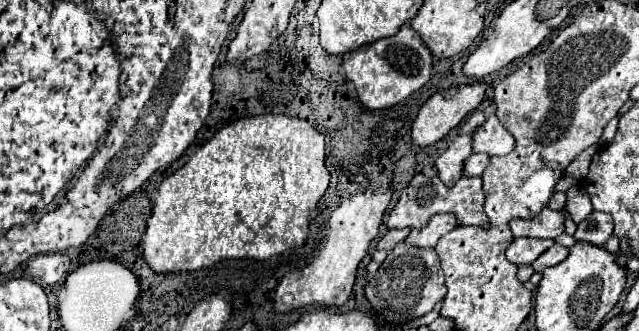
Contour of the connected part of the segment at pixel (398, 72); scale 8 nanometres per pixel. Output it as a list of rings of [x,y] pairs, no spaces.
[[[403,24],[395,36],[377,40],[343,56],[345,78],[355,84],[357,98],[369,110],[391,108],[397,102],[405,100],[431,80],[431,70],[433,70],[433,56],[419,38],[419,34],[411,28],[411,24]]]

